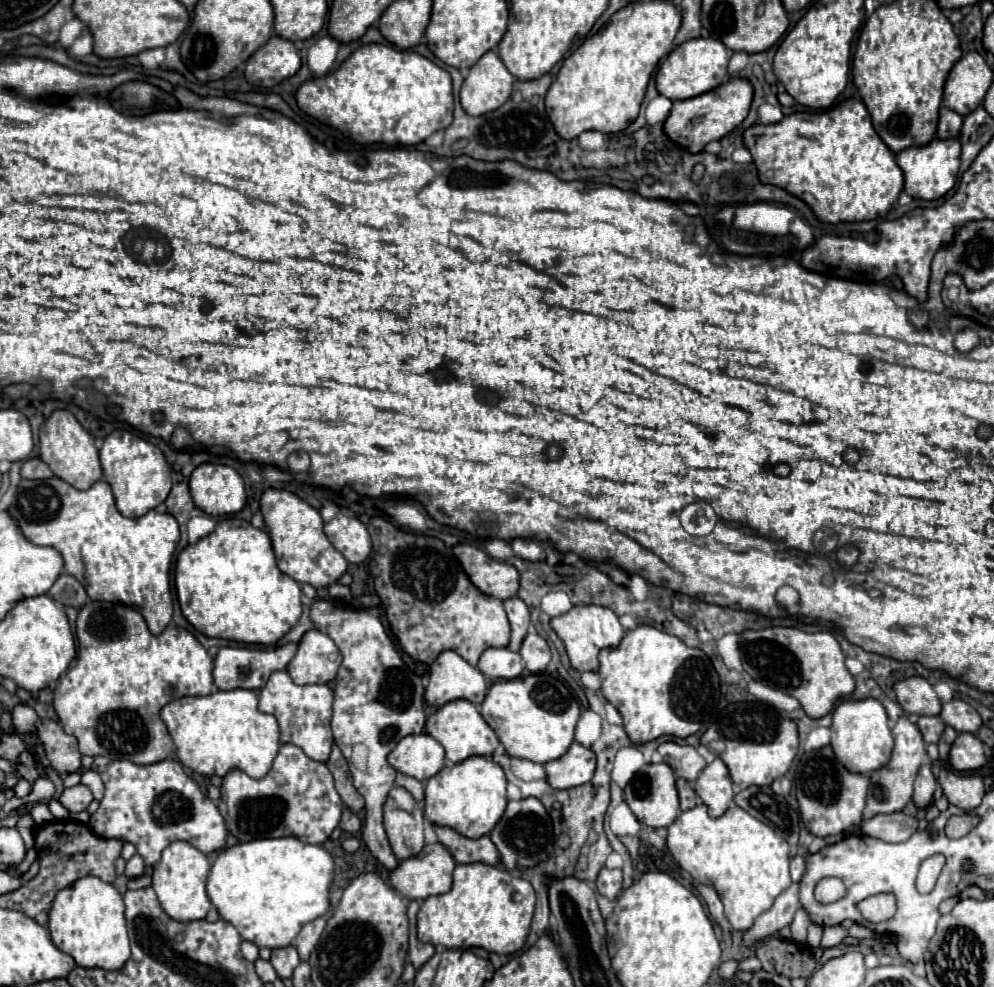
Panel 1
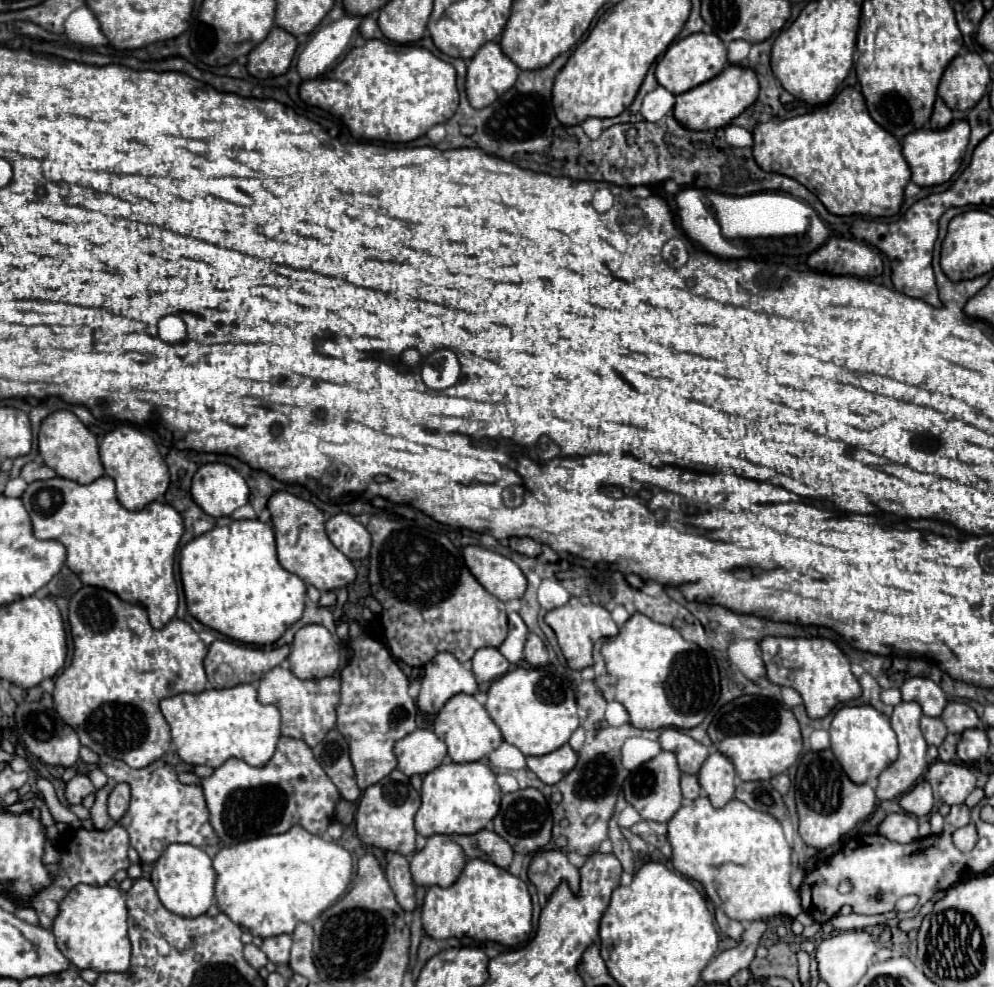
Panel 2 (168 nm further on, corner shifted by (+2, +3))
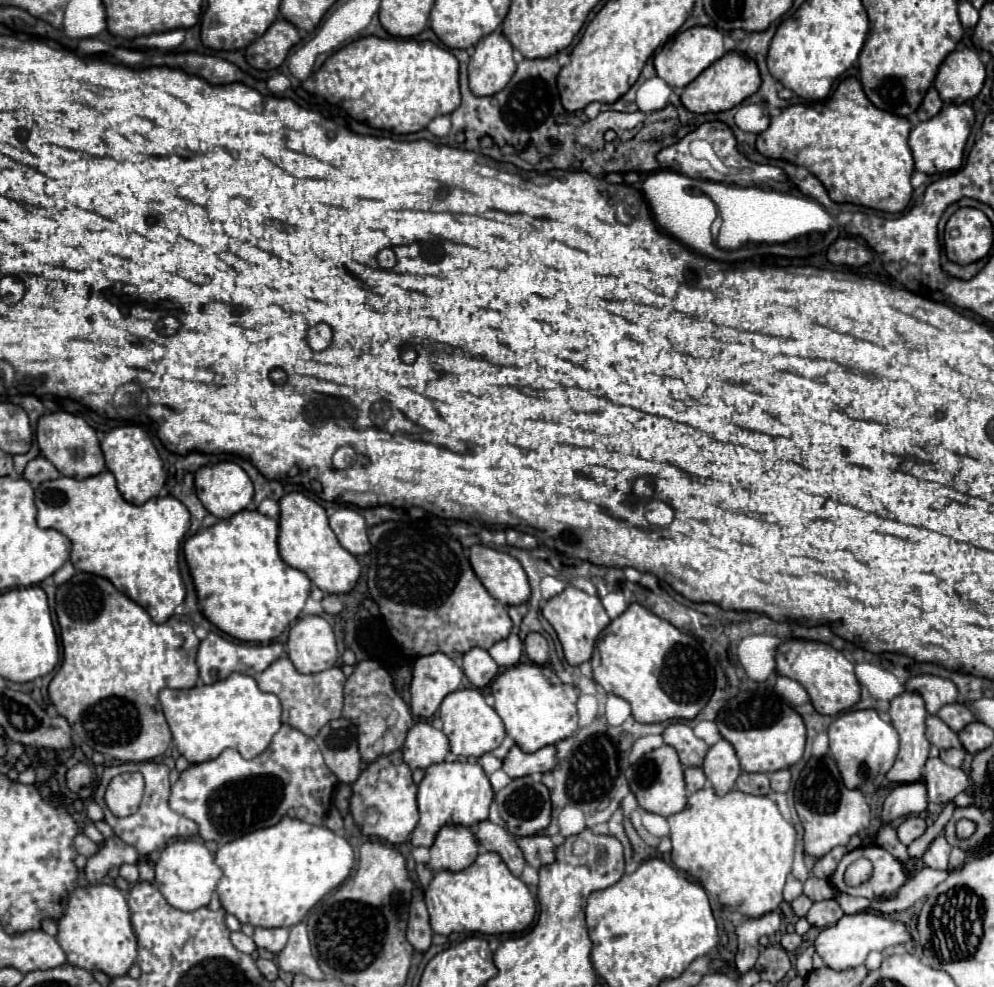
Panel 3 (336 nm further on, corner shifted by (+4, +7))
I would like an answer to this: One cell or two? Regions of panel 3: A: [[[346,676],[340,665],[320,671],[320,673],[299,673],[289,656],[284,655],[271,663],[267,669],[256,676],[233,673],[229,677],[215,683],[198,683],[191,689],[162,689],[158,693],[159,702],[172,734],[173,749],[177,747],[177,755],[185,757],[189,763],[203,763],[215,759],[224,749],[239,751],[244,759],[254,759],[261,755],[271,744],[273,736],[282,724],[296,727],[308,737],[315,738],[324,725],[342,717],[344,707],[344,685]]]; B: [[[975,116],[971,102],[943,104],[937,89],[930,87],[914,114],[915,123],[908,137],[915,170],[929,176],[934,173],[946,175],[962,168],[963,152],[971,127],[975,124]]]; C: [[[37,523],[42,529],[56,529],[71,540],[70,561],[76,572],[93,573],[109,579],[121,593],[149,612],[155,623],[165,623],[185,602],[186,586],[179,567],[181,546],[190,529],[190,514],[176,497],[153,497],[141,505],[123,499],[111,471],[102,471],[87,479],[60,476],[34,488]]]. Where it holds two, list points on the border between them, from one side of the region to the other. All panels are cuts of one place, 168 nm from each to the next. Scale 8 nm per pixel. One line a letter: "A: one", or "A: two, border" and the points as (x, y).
A: two, border (255, 677), (256, 684), (262, 690), (272, 692), (280, 702), (282, 723)
B: two, border (944, 104), (929, 118), (915, 121)
C: one

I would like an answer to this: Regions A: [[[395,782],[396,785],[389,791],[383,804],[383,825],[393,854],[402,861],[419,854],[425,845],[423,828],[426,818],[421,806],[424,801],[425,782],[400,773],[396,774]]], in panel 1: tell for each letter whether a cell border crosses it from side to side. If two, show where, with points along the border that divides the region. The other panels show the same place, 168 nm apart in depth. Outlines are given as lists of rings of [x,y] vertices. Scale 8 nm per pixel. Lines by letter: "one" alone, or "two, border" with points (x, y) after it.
A: two, border (395, 785), (402, 786), (420, 804)

